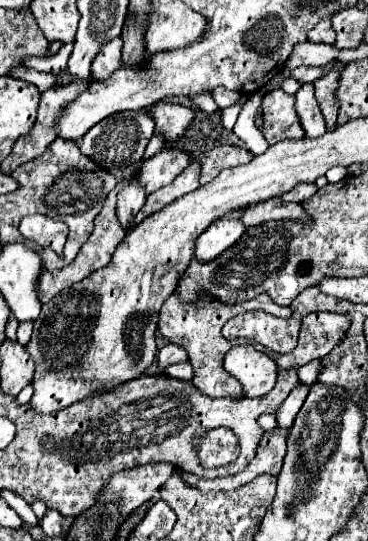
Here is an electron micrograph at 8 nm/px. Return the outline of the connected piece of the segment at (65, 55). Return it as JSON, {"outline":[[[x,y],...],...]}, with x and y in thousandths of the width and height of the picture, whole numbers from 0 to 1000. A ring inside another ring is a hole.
{"outline":[[[171,81],[171,89],[149,104],[133,104],[117,111],[111,107],[79,107],[79,115],[68,115],[68,118],[95,126],[95,129],[117,129],[117,133],[139,133],[149,140],[171,140],[193,92],[198,92],[198,81]]]}

